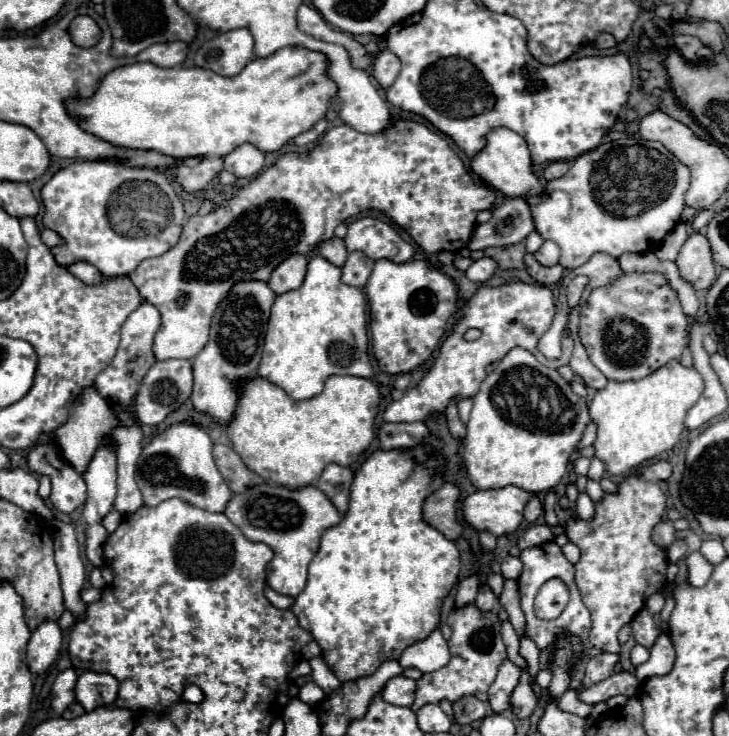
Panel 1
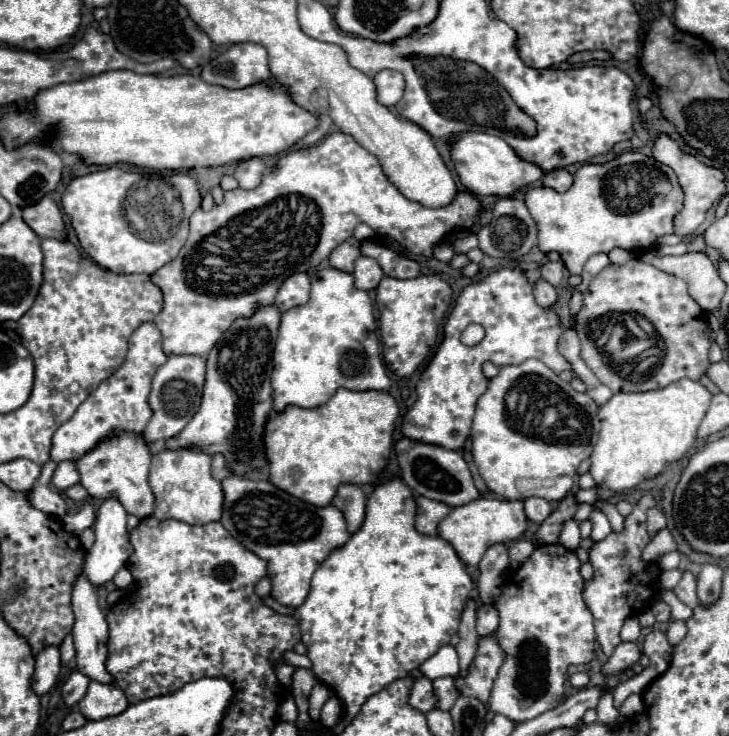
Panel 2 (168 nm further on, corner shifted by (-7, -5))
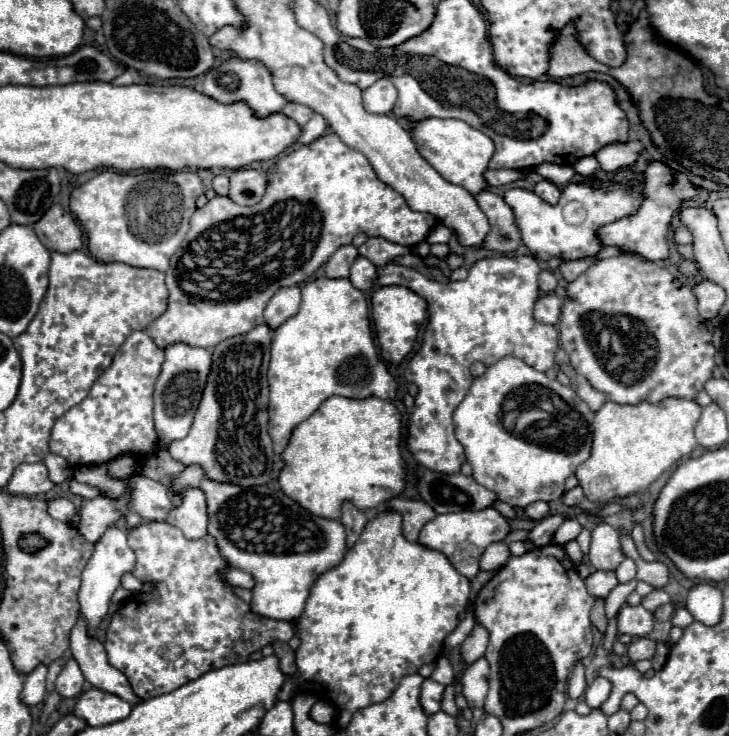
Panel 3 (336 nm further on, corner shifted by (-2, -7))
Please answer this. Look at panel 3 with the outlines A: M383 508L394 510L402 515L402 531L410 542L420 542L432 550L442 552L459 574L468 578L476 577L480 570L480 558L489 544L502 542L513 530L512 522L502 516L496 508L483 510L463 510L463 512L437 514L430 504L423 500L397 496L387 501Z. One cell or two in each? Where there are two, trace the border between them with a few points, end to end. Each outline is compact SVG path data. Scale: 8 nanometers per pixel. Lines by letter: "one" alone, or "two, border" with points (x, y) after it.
A: two, border (437, 514), (419, 531), (417, 541)

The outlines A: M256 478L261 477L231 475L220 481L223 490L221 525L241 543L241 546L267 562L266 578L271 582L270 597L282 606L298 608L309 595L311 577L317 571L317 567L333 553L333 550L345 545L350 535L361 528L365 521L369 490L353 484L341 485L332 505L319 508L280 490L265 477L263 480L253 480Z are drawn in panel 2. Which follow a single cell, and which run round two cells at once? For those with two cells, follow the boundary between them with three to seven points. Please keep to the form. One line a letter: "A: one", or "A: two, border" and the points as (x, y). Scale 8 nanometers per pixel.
A: two, border (332, 505), (343, 515), (350, 534)

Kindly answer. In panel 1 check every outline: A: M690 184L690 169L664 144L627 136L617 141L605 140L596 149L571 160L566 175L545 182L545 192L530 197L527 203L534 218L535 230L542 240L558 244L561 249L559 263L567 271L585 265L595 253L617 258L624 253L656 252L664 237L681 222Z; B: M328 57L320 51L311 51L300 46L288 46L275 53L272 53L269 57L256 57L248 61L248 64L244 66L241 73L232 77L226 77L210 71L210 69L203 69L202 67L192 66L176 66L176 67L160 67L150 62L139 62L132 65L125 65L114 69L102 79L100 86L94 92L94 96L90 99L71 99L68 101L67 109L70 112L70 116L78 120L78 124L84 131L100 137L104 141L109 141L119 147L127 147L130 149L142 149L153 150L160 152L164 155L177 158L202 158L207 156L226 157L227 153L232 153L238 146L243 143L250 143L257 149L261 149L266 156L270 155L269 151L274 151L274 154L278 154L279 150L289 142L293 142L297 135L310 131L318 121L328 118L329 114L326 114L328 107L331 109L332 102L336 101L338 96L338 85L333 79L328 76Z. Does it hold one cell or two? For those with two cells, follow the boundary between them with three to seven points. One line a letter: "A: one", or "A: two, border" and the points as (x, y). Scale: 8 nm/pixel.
A: one
B: one

